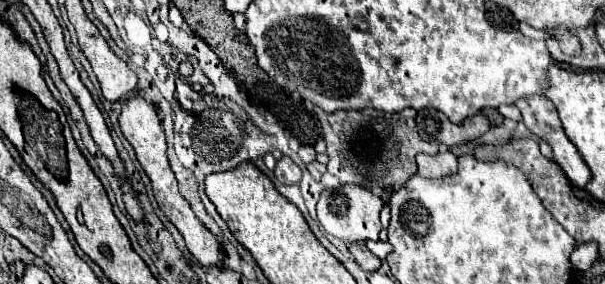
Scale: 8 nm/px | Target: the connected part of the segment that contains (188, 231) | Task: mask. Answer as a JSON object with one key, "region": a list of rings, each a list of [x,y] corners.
{"region":[[[136,96],[130,98],[124,106],[122,106],[122,114],[120,114],[120,130],[126,136],[126,140],[132,144],[136,158],[140,162],[140,166],[144,168],[144,172],[148,174],[150,182],[152,182],[152,190],[156,196],[156,202],[160,206],[160,210],[164,212],[164,216],[178,228],[178,232],[182,234],[186,248],[190,250],[190,254],[202,264],[202,266],[218,266],[222,260],[222,252],[220,246],[214,238],[214,234],[196,218],[196,214],[192,212],[190,204],[182,198],[180,190],[178,190],[178,182],[176,176],[170,168],[168,156],[166,156],[166,138],[164,138],[164,130],[158,118],[158,112],[152,104],[148,104],[144,98]]]}

